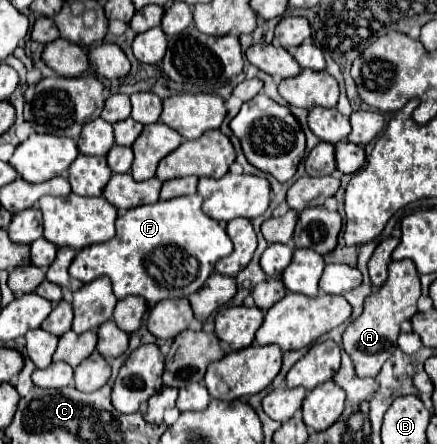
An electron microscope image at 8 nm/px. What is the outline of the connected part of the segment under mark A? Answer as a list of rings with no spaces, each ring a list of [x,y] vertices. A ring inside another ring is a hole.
[[[398,260],[390,262],[388,266],[388,280],[384,286],[380,286],[374,294],[370,294],[364,302],[364,312],[348,324],[344,330],[344,350],[354,362],[356,376],[366,378],[380,372],[382,364],[394,354],[398,348],[396,340],[400,334],[400,324],[404,320],[410,320],[418,308],[416,302],[420,298],[420,274],[412,260]]]

